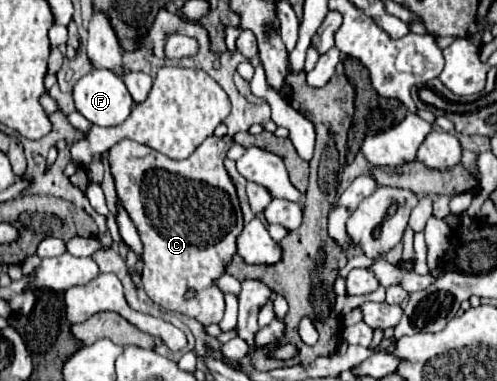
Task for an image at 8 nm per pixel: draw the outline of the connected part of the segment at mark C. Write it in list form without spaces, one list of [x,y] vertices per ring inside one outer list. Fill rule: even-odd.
[[[210,135],[184,161],[174,161],[174,159],[150,149],[148,145],[136,143],[132,139],[122,139],[108,151],[118,201],[126,209],[132,223],[136,225],[138,235],[144,245],[142,283],[144,283],[146,295],[154,303],[164,307],[166,311],[176,311],[186,317],[194,317],[202,325],[222,321],[224,293],[218,287],[214,287],[214,279],[224,273],[226,263],[236,253],[236,237],[240,235],[240,229],[244,225],[236,189],[234,189],[228,173],[224,171],[224,155],[230,149],[230,145],[232,145],[232,137]],[[160,171],[162,171],[162,219],[160,219],[160,189],[158,189]],[[188,287],[196,289],[194,299],[184,299],[184,291]]]

